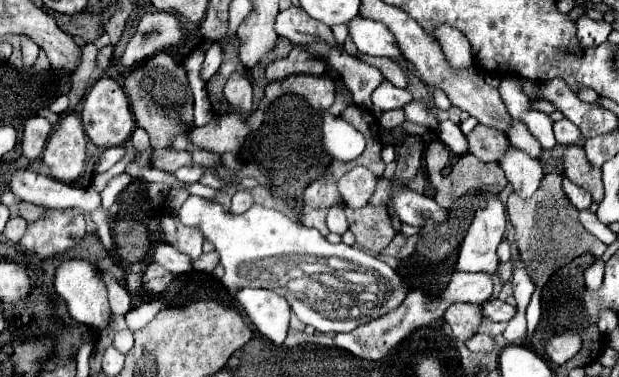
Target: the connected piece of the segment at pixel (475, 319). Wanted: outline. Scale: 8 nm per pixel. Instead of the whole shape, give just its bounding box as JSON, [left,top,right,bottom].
[445,304,481,340]

